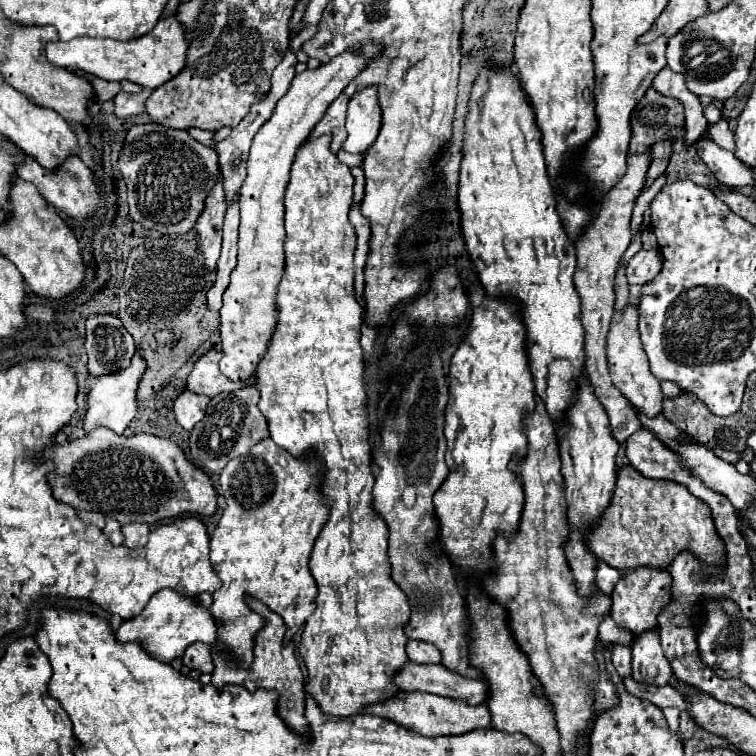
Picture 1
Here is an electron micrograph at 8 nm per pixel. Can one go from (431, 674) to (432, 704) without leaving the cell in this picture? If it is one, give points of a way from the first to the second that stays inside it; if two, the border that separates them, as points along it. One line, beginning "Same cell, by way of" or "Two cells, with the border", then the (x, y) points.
Two cells, with the border (400, 692), (421, 692), (440, 695), (441, 697), (452, 698), (455, 701), (464, 701), (470, 706), (486, 704)

